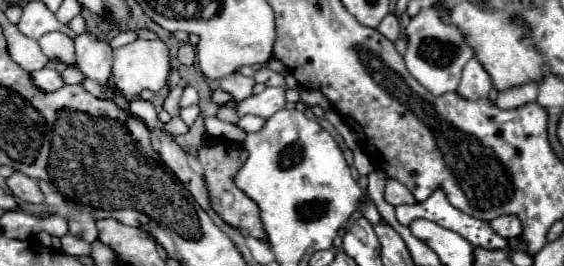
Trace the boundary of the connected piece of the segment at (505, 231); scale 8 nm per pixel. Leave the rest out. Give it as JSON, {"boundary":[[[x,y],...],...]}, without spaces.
{"boundary":[[[500,215],[500,217],[492,219],[490,225],[504,239],[512,239],[512,237],[518,237],[522,233],[522,223],[516,215]]]}

